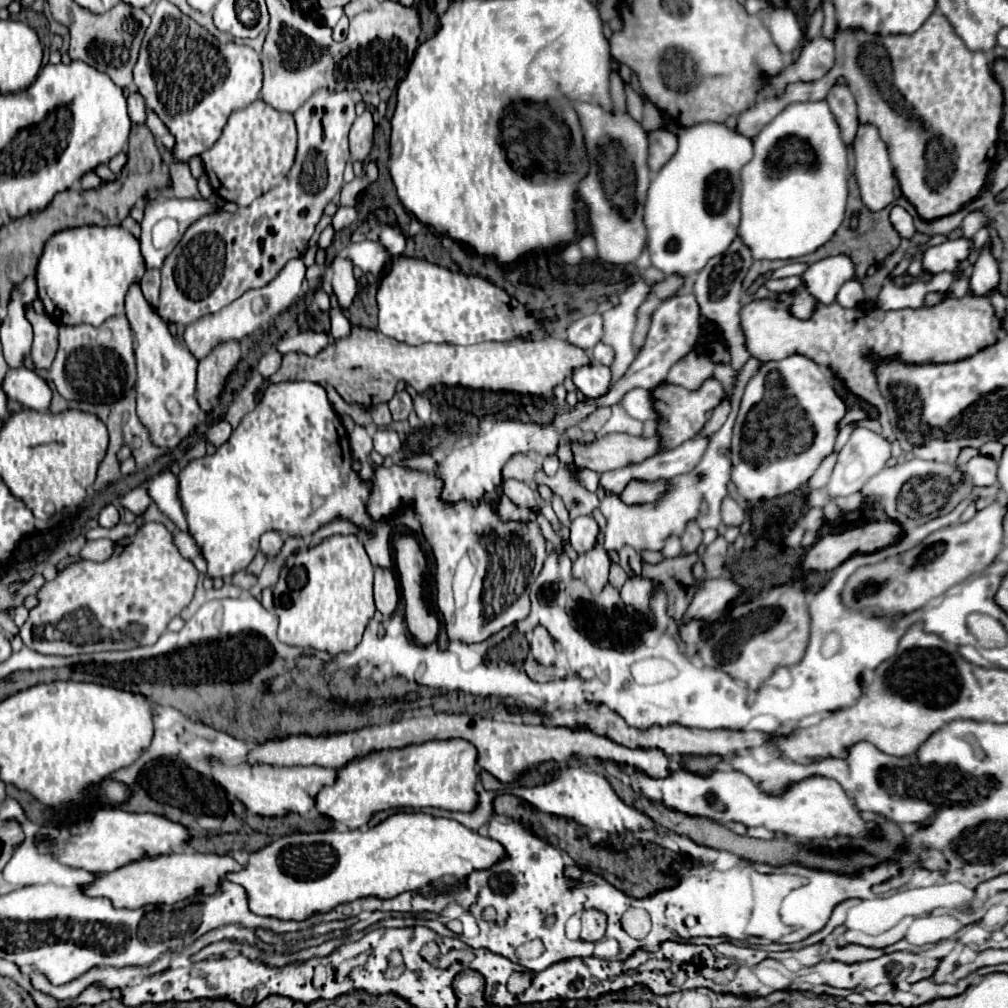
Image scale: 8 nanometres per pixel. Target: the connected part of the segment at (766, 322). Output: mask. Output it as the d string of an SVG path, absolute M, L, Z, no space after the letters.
M966 294L962 298L944 298L936 306L924 306L918 310L860 310L860 308L842 308L838 302L820 304L808 320L792 316L790 304L780 300L752 300L740 312L742 328L746 334L748 352L762 362L780 360L790 354L802 354L812 358L820 366L828 366L836 376L840 376L848 390L860 398L878 398L878 420L882 422L882 436L894 440L894 430L886 414L886 402L878 392L874 366L866 358L868 354L876 358L898 356L904 362L954 362L964 360L978 350L996 342L1000 330L1000 320L988 298L974 298Z

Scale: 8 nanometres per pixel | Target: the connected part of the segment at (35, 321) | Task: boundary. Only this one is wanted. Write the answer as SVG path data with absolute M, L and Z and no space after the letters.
M28 310L28 320L34 328L34 344L30 356L36 368L48 370L58 350L58 324L52 322L48 316L34 316L32 310Z

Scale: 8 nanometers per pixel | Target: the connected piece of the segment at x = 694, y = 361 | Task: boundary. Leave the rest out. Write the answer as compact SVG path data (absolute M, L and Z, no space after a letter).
M690 352L670 368L666 382L684 386L688 390L696 390L706 378L712 376L714 368L716 364L706 354Z

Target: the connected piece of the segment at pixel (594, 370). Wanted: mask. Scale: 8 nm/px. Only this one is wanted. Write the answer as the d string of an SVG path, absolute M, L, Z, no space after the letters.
M586 364L580 366L572 372L572 380L576 388L586 396L586 398L600 398L608 392L610 386L610 368L602 364Z

